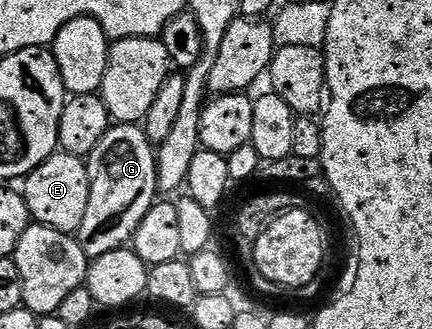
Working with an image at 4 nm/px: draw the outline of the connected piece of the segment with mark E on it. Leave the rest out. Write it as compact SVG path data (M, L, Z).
M64 150L54 152L51 158L47 158L47 162L43 162L43 166L24 177L23 195L30 217L36 223L45 224L56 231L76 234L83 226L91 198L90 175L90 165L82 157L72 156Z

